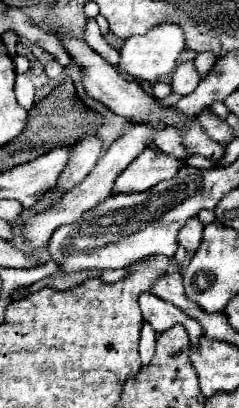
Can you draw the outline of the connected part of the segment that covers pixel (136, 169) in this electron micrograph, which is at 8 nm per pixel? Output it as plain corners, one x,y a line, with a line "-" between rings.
146,148
140,156
134,158
132,166
116,178
114,194
124,192
144,192
156,186
162,180
170,180
178,174
180,160
170,154
158,154
152,148

